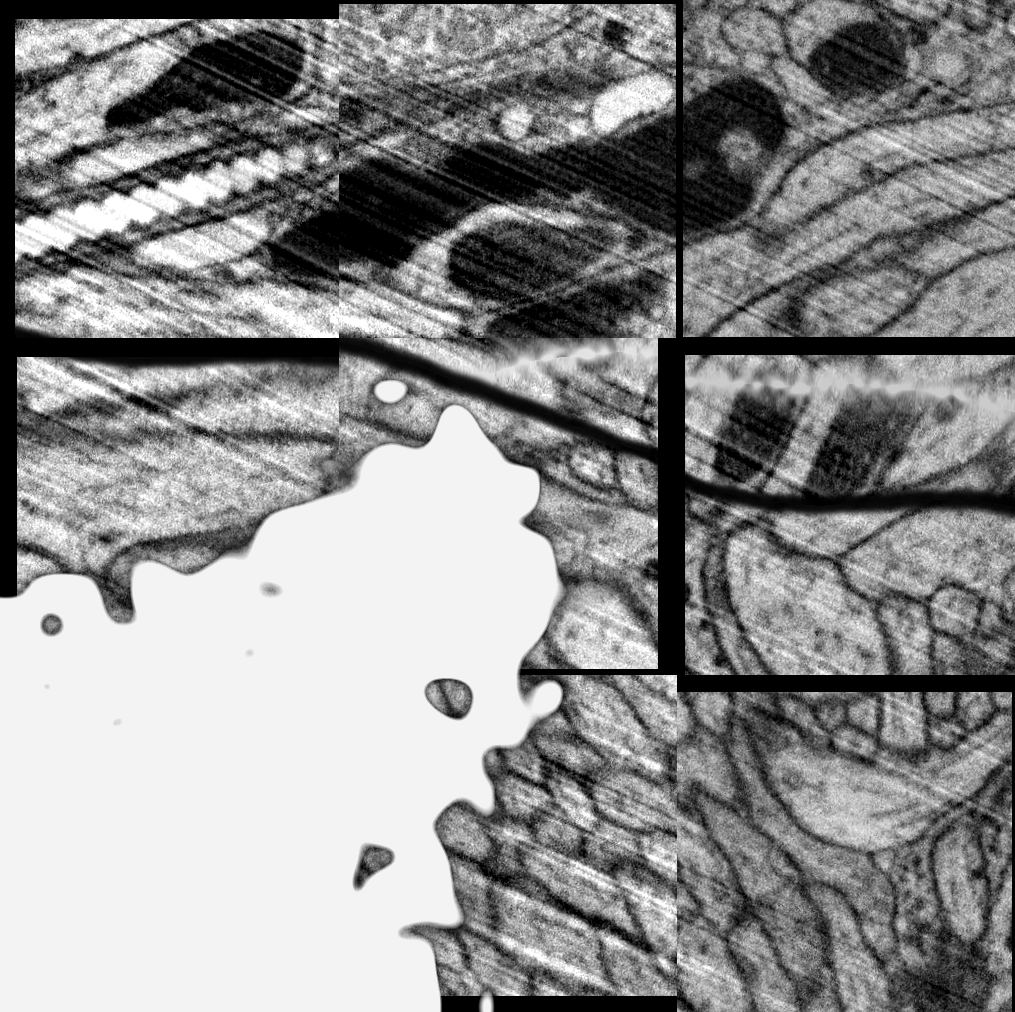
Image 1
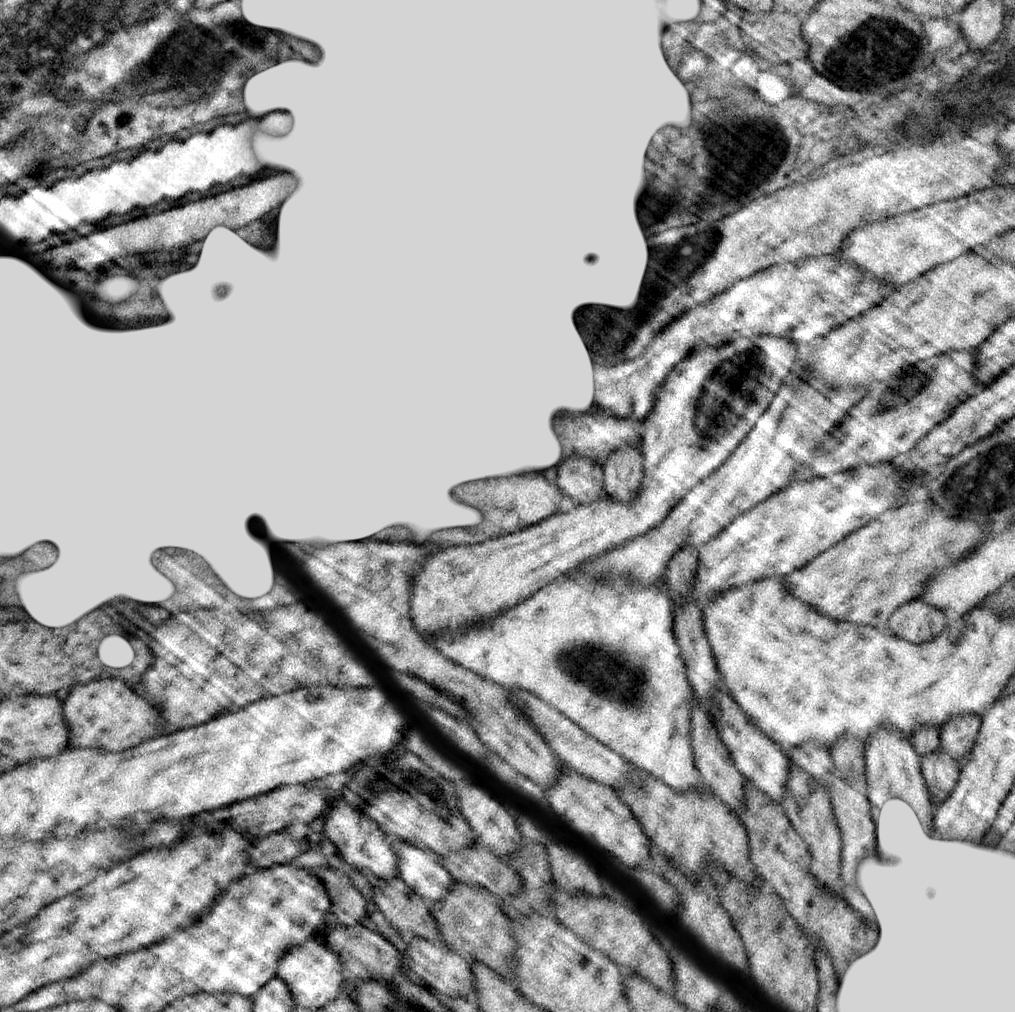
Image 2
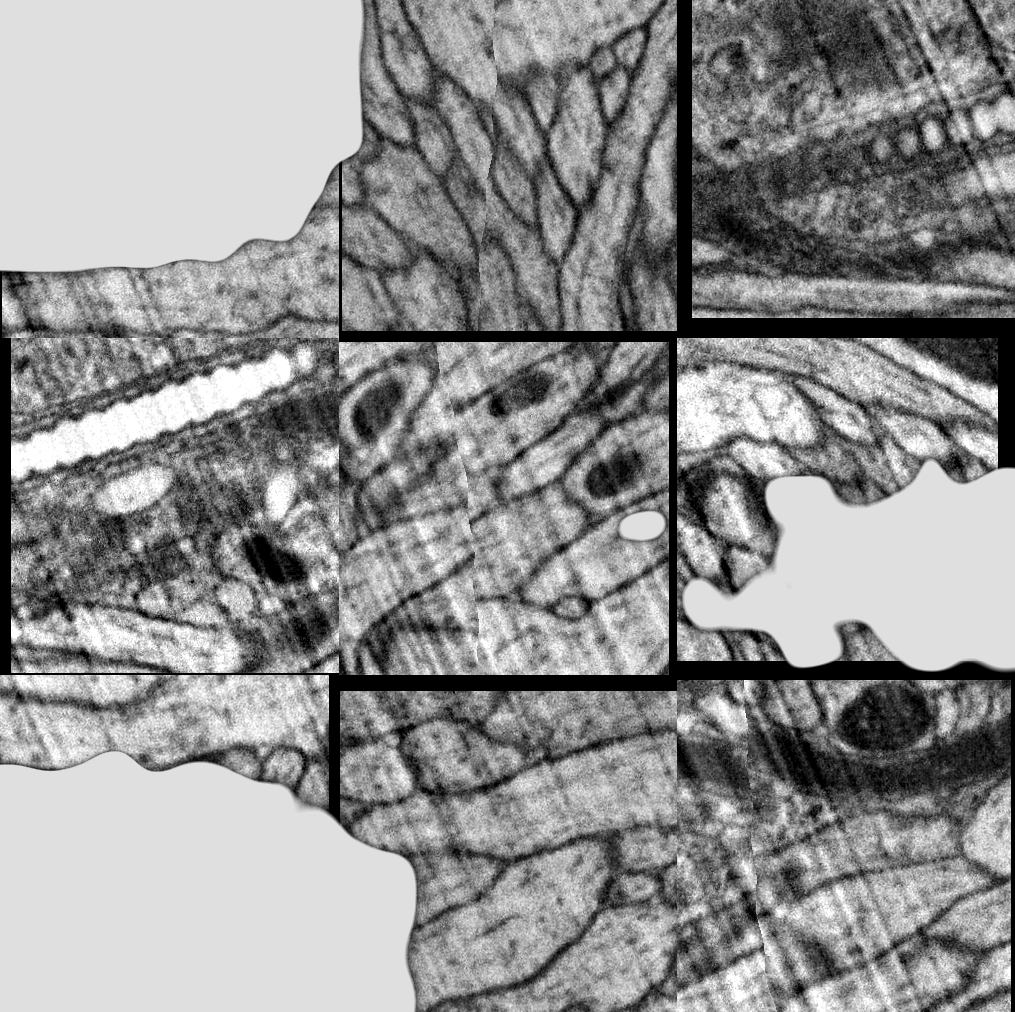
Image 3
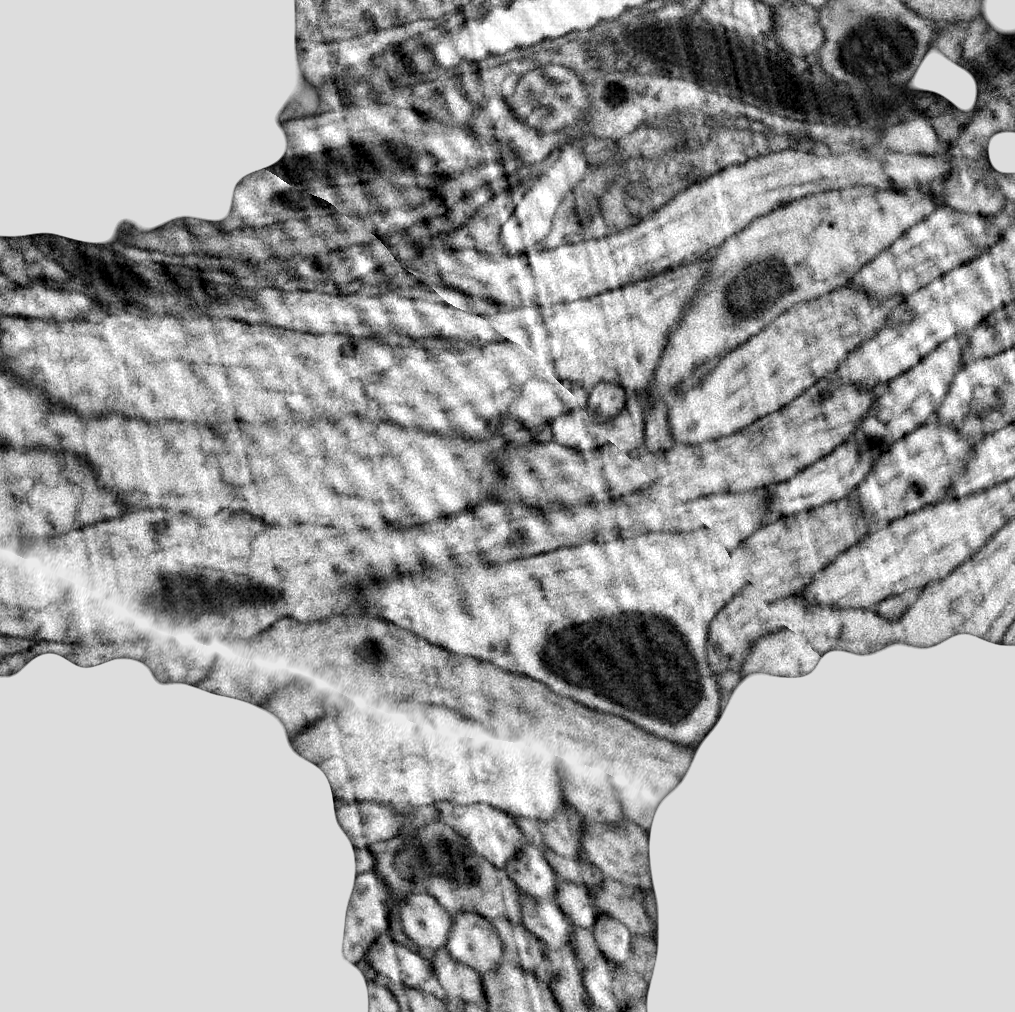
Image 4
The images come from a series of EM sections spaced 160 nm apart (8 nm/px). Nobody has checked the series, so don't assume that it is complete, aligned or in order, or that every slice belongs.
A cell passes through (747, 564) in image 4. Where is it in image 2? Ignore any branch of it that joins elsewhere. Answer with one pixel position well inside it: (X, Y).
(864, 579)

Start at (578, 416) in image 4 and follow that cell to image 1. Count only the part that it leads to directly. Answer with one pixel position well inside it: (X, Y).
(596, 465)

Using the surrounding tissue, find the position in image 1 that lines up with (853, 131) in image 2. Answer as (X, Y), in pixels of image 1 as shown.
(848, 139)

